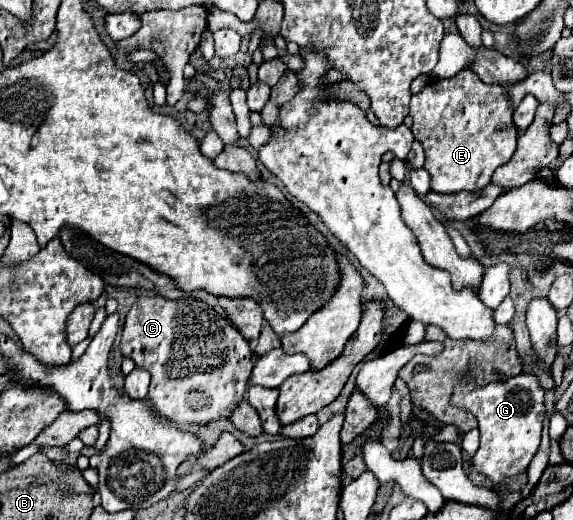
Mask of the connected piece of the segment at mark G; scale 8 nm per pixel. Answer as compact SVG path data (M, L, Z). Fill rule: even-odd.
M520 373L502 381L492 381L477 387L472 381L458 377L454 383L451 403L468 409L478 419L480 447L472 457L472 467L486 475L494 485L506 479L524 477L528 465L540 445L542 417L544 417L544 389L532 373ZM460 382L460 383L459 383Z

